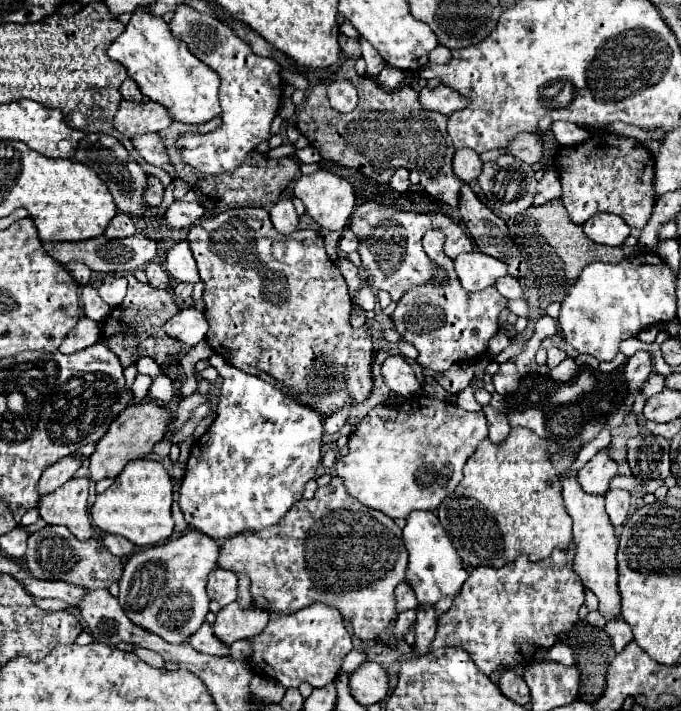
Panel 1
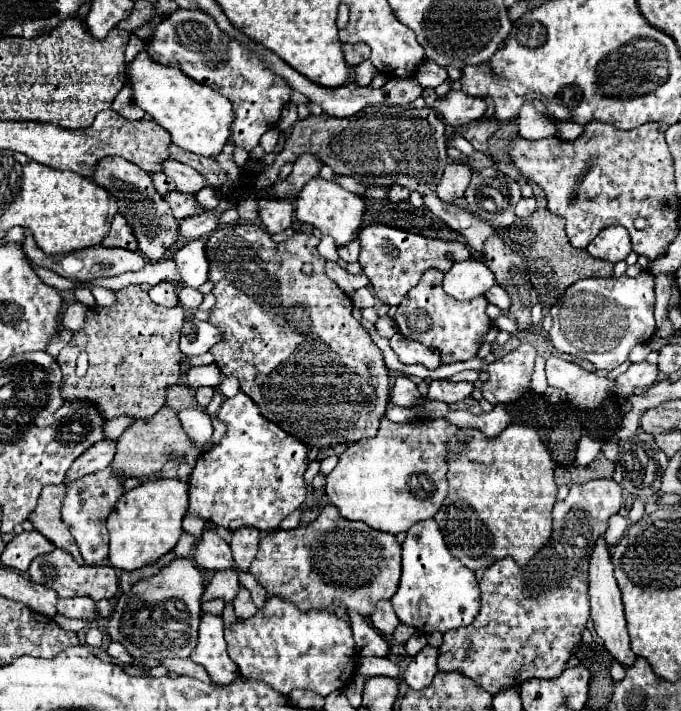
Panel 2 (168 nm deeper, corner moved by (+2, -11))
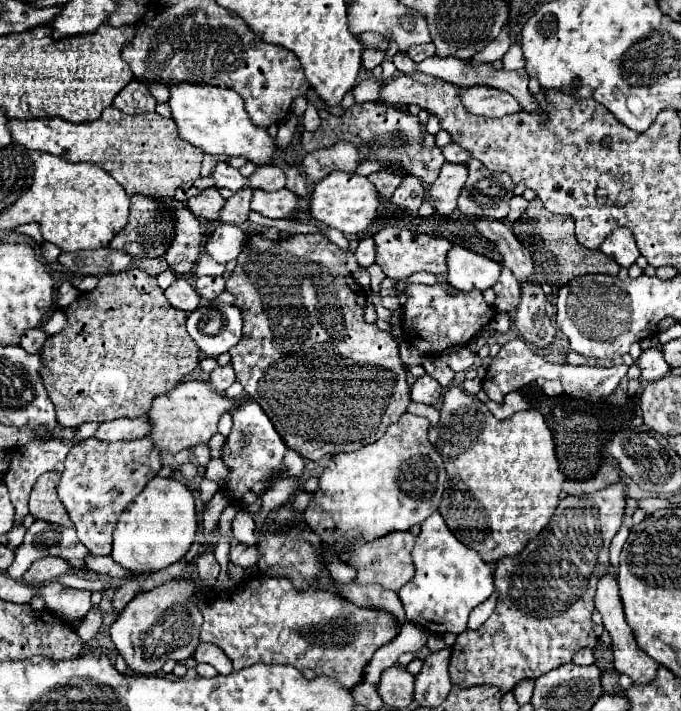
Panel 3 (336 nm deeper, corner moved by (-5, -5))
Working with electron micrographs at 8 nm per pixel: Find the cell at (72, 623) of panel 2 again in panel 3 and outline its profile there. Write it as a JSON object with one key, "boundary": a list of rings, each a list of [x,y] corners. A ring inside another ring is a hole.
{"boundary":[[[91,607],[89,613],[85,615],[85,619],[79,623],[76,632],[83,641],[87,642],[95,637],[99,631],[99,627],[101,627],[101,623],[103,623],[103,619],[101,619],[101,607]]]}

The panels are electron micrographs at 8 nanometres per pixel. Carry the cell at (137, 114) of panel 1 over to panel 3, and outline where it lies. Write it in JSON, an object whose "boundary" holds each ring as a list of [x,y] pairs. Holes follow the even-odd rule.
{"boundary":[[[107,107],[101,119],[91,123],[67,123],[59,117],[47,119],[9,119],[9,133],[13,143],[27,149],[47,151],[69,161],[95,163],[109,171],[115,181],[123,185],[129,195],[167,195],[173,197],[175,189],[201,173],[203,151],[179,139],[175,121],[157,113],[125,115],[115,107]]]}

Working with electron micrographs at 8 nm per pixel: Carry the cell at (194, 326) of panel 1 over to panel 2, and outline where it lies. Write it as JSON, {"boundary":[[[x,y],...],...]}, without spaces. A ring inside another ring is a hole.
{"boundary":[[[186,317],[180,331],[180,351],[188,357],[208,353],[212,345],[222,341],[222,331],[208,321],[198,321],[196,317]]]}

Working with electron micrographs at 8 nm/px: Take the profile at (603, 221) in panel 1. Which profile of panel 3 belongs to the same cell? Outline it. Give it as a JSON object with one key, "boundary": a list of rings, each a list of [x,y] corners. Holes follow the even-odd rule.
{"boundary":[[[623,227],[615,229],[615,233],[611,233],[601,243],[601,251],[607,257],[613,257],[621,267],[631,267],[639,257],[639,249],[635,245],[635,237],[631,229],[623,229]]]}

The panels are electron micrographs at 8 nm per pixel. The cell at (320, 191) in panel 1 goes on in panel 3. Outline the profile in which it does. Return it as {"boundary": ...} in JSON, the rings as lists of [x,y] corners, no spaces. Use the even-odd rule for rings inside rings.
{"boundary":[[[339,171],[319,181],[309,201],[309,213],[323,225],[341,231],[343,235],[363,233],[375,219],[377,207],[379,207],[379,195],[375,185],[367,177],[359,177],[353,173],[339,173]]]}

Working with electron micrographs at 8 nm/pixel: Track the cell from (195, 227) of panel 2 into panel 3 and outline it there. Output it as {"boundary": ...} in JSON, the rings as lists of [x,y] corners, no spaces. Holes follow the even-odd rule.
{"boundary":[[[247,187],[247,189],[239,189],[239,193],[235,193],[233,197],[229,197],[225,201],[225,207],[219,211],[217,221],[219,223],[235,223],[235,225],[247,221],[251,193],[253,193],[253,189]]]}

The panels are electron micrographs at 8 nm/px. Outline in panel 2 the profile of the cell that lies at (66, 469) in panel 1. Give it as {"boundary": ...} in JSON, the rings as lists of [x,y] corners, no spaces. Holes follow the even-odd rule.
{"boundary":[[[106,439],[98,441],[72,463],[66,475],[66,483],[68,479],[76,479],[76,475],[86,475],[88,471],[100,471],[100,467],[112,463],[114,453],[116,453],[116,441],[106,441]]]}

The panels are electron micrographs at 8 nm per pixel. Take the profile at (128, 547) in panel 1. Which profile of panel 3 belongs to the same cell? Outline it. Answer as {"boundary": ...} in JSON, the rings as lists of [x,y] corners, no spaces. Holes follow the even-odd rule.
{"boundary":[[[91,437],[69,451],[57,491],[71,521],[75,523],[79,541],[93,555],[111,555],[111,537],[119,515],[143,491],[147,481],[157,475],[159,469],[159,451],[153,447],[149,437],[117,443],[101,443]]]}

